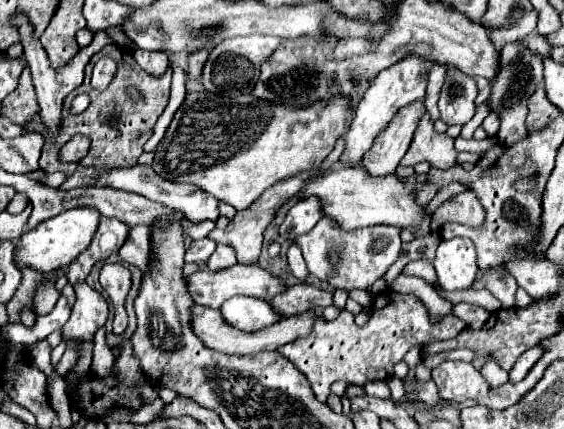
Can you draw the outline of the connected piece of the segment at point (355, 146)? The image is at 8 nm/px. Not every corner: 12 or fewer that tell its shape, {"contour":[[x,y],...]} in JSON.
{"contour":[[405,57],[371,81],[345,133],[359,165],[401,107],[425,97],[431,61]]}

